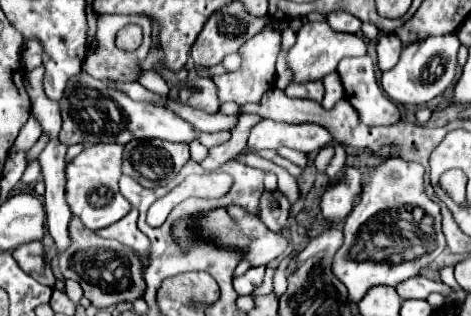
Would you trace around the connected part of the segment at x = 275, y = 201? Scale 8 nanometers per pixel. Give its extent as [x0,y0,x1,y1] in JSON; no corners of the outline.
[259,191,291,233]

